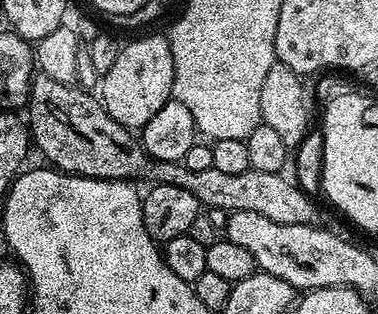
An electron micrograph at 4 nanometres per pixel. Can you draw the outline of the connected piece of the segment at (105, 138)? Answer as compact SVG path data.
M41 73L35 74L34 84L30 90L29 111L28 126L33 146L37 150L38 147L42 150L42 155L46 158L43 160L49 166L65 171L68 175L83 175L89 179L124 179L127 181L150 179L151 184L171 183L180 189L188 189L188 193L197 197L203 208L260 213L260 217L268 217L280 225L304 225L317 220L318 207L313 203L315 200L303 192L297 183L289 178L286 180L285 174L260 173L251 170L244 173L224 173L215 167L193 171L181 162L164 163L147 155L146 150L142 148L139 136L131 128L120 125L120 121L116 121L109 115L97 94L75 84L52 81L52 77Z

